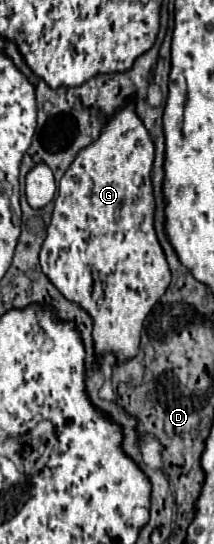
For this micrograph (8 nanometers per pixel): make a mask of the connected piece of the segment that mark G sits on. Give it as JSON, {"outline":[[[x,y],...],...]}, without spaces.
{"outline":[[[128,99],[124,107],[120,107],[104,125],[100,137],[96,141],[92,141],[90,145],[86,145],[84,149],[78,151],[76,159],[70,163],[68,171],[64,173],[64,177],[60,179],[58,185],[58,197],[54,201],[54,213],[52,213],[52,221],[48,227],[48,235],[44,239],[42,251],[40,251],[40,265],[42,271],[48,275],[48,279],[54,283],[54,287],[68,299],[78,303],[82,309],[86,309],[92,319],[94,319],[94,347],[96,353],[114,353],[118,361],[126,361],[132,359],[138,353],[138,345],[140,345],[140,331],[142,331],[142,323],[146,319],[146,315],[150,313],[150,309],[156,305],[156,301],[160,299],[160,295],[164,295],[168,283],[170,283],[170,269],[164,257],[164,251],[156,239],[156,231],[154,231],[154,195],[152,195],[152,181],[150,181],[150,171],[152,171],[152,161],[154,161],[154,143],[144,127],[144,123],[138,119],[136,111],[134,111],[134,101]]]}

